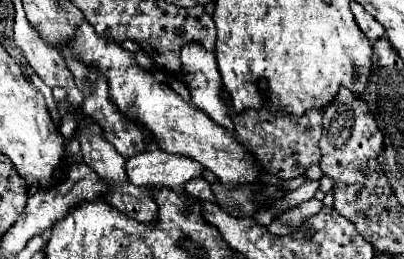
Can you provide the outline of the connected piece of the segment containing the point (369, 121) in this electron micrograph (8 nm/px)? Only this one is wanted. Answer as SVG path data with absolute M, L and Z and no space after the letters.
M340 89L336 101L324 109L324 131L320 139L320 169L324 175L342 183L358 183L364 181L362 167L368 159L378 157L384 149L384 137L376 127L376 121L368 109L368 105L354 97L348 89Z

